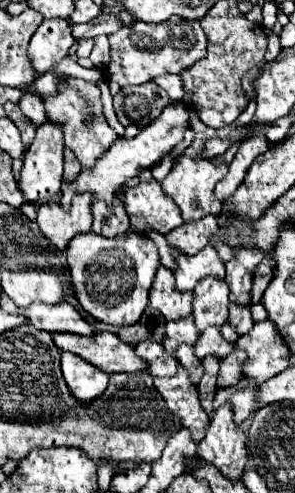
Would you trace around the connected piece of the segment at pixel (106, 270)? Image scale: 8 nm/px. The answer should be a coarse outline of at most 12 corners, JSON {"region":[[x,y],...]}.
{"region":[[129,233],[69,241],[77,303],[95,321],[135,325],[161,267]]}

